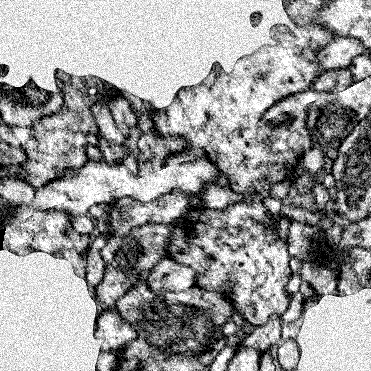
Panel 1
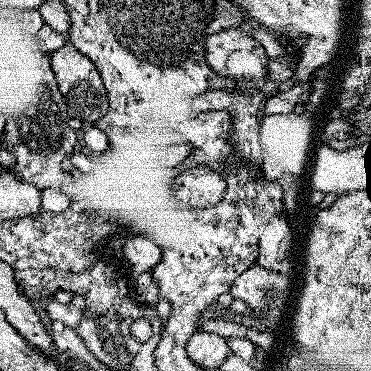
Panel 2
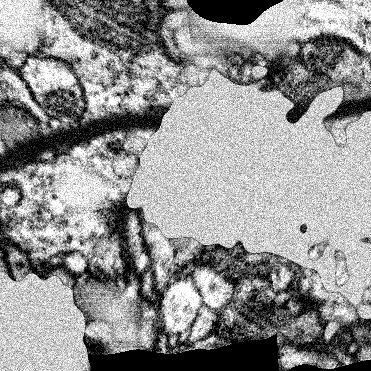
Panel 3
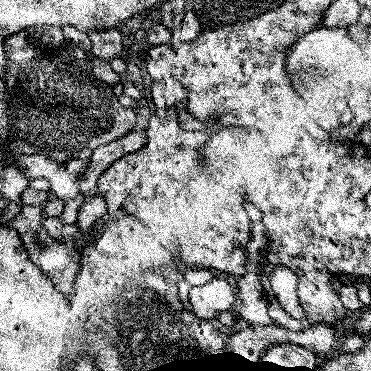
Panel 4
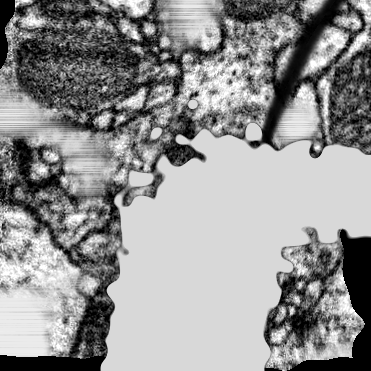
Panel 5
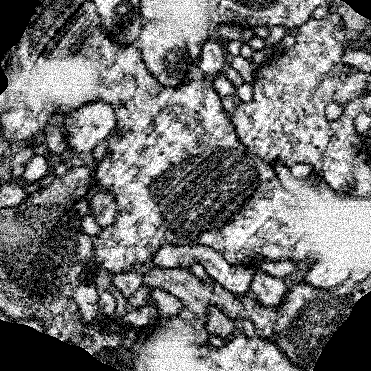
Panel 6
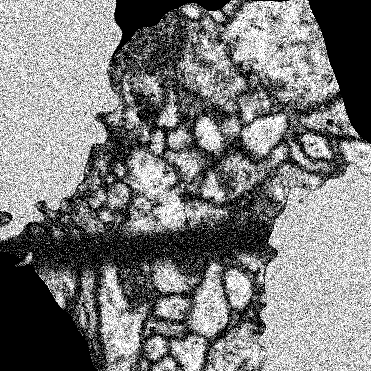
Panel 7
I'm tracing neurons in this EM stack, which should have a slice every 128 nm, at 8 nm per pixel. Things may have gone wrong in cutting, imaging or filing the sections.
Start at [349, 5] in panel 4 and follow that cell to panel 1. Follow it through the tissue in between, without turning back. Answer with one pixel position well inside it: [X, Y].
[339, 55]

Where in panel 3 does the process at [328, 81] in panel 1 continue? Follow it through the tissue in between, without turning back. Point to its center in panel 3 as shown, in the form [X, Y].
[13, 59]

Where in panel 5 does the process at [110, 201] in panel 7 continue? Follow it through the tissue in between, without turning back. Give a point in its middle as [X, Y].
[159, 95]

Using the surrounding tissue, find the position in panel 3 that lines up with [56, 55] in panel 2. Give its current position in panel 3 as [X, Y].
[19, 67]

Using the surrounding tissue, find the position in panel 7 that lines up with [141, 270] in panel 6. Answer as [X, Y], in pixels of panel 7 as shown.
[197, 177]

